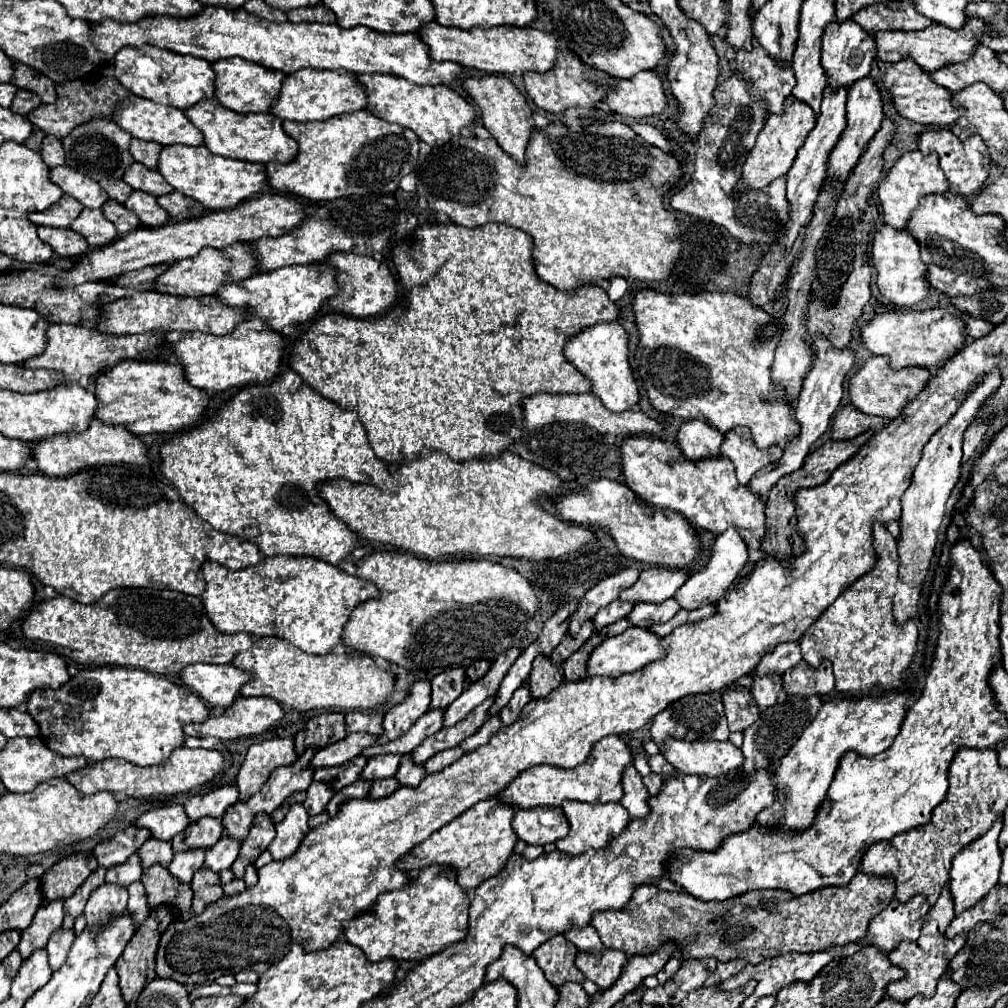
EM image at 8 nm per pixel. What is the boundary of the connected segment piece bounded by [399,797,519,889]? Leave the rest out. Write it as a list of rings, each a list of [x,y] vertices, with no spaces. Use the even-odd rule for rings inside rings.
[[[499,797],[479,801],[477,805],[455,817],[451,823],[447,823],[443,829],[435,831],[427,841],[419,843],[399,863],[399,869],[413,871],[423,869],[431,863],[445,863],[457,867],[457,881],[463,889],[475,889],[495,873],[501,873],[501,869],[505,869],[507,859],[513,855],[513,849],[519,841],[519,837],[515,837],[515,831],[511,827],[513,817],[515,807],[505,805]]]

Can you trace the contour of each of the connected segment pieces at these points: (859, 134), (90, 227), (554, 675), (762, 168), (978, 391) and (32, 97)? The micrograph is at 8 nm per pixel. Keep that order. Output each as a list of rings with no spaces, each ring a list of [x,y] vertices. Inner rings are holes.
[[[863,77],[863,81],[855,81],[855,85],[851,85],[849,89],[849,97],[847,97],[847,129],[843,131],[843,137],[839,139],[839,143],[835,145],[831,157],[829,157],[829,177],[827,179],[835,179],[839,183],[843,183],[851,169],[857,165],[867,141],[879,131],[883,119],[883,97],[881,91],[877,87],[877,81],[873,77]]]
[[[83,209],[81,215],[71,223],[71,229],[81,233],[91,247],[107,245],[107,241],[115,241],[115,225],[107,221],[101,213],[101,209]]]
[[[535,657],[533,661],[533,669],[529,675],[529,691],[533,699],[543,699],[547,697],[553,689],[559,687],[559,683],[563,683],[563,667],[555,665],[549,661],[549,657]]]
[[[791,101],[785,111],[781,115],[771,115],[767,117],[767,125],[765,129],[759,133],[755,147],[749,151],[747,161],[743,165],[743,175],[741,175],[741,183],[739,189],[749,187],[749,189],[763,189],[767,187],[773,179],[777,179],[779,175],[785,175],[787,169],[791,169],[791,161],[795,161],[795,153],[797,149],[803,145],[805,135],[815,127],[815,111],[807,105],[803,105],[803,101]]]
[[[993,369],[987,377],[983,377],[983,381],[971,393],[967,393],[963,405],[951,417],[951,421],[947,425],[943,425],[931,437],[931,441],[925,445],[923,457],[913,471],[911,485],[907,487],[907,491],[901,497],[901,505],[903,505],[901,539],[897,541],[897,545],[899,545],[899,581],[909,585],[909,589],[897,589],[897,593],[893,597],[893,615],[895,615],[895,621],[899,625],[905,625],[905,621],[917,617],[917,613],[919,613],[919,599],[923,595],[923,585],[925,585],[925,579],[929,573],[933,551],[935,551],[937,531],[939,531],[939,525],[943,521],[945,503],[947,503],[947,499],[949,499],[953,487],[957,485],[959,475],[961,475],[959,471],[961,471],[963,433],[971,425],[981,403],[987,397],[991,397],[999,385],[1001,385],[1001,373],[999,373],[999,369]]]
[[[19,89],[9,109],[11,109],[13,113],[19,113],[19,115],[29,115],[31,109],[35,109],[35,107],[39,107],[39,105],[41,105],[41,99],[39,99],[35,93],[25,91],[25,89]]]

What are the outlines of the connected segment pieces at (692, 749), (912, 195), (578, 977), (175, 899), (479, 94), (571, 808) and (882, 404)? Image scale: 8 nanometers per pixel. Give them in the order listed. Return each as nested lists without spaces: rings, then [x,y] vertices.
[[[667,739],[665,759],[685,775],[721,777],[743,765],[743,753],[729,741],[677,741]]]
[[[909,151],[909,153],[903,153],[903,157],[891,167],[887,177],[879,183],[877,197],[883,209],[885,223],[891,225],[893,229],[905,231],[907,221],[913,209],[917,209],[921,197],[929,193],[947,193],[947,191],[949,191],[949,181],[939,167],[939,157],[935,157],[935,153],[923,155],[921,151]]]
[[[563,935],[553,937],[551,941],[545,941],[539,949],[535,949],[533,957],[537,965],[543,969],[547,981],[557,989],[569,981],[573,983],[585,981],[583,973],[575,967],[577,949]]]
[[[153,865],[151,869],[143,871],[141,881],[147,891],[149,909],[155,909],[159,905],[169,905],[179,915],[189,913],[191,897],[193,897],[191,887],[183,885],[175,877],[171,877],[165,867]]]
[[[503,75],[467,77],[463,87],[473,97],[473,101],[481,107],[481,119],[483,119],[485,129],[495,137],[495,141],[501,145],[501,149],[505,153],[509,153],[515,161],[519,161],[523,165],[525,151],[527,151],[527,139],[531,137],[533,127],[535,127],[533,125],[533,113],[525,101],[525,97]]]
[[[563,801],[563,811],[569,819],[571,831],[565,839],[557,841],[557,849],[567,853],[567,855],[579,855],[587,849],[605,849],[611,841],[611,837],[619,835],[621,829],[629,825],[629,813],[623,809],[621,803],[581,803],[581,801]]]
[[[873,355],[851,379],[849,379],[849,393],[851,393],[851,403],[861,409],[863,413],[869,415],[879,415],[885,419],[893,419],[899,417],[903,413],[903,409],[907,407],[907,403],[911,399],[915,399],[925,385],[931,381],[931,371],[929,369],[919,369],[919,367],[911,367],[911,369],[901,369],[895,371],[891,369],[887,357],[883,355]]]

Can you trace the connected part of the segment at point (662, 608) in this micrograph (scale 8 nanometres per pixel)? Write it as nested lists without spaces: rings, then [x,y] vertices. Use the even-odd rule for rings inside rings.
[[[667,599],[659,605],[635,605],[633,611],[627,615],[627,621],[636,627],[649,627],[655,623],[669,621],[679,611],[679,603]]]

